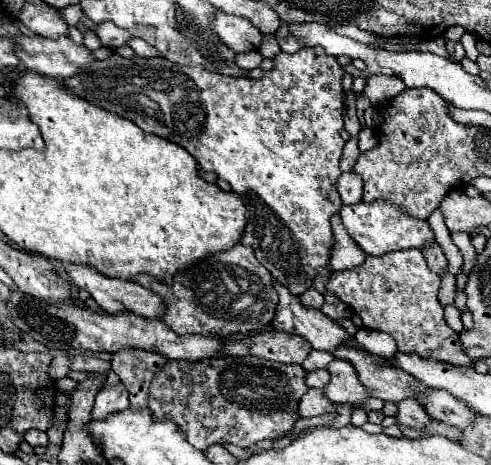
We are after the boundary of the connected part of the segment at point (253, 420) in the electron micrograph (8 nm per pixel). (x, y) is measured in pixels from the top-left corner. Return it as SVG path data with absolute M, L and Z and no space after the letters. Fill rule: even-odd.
M223 357L209 359L205 363L167 361L151 381L149 409L157 419L173 419L187 433L187 441L197 449L207 449L209 445L221 441L229 441L245 449L261 439L277 439L283 433L291 431L293 423L299 419L297 405L307 389L305 371L299 365L275 363L259 357Z

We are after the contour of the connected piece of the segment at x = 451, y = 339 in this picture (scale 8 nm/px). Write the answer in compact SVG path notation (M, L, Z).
M403 249L367 259L347 271L335 271L327 291L335 293L363 321L363 327L391 333L401 353L417 353L423 359L443 361L459 367L473 367L475 361L465 355L459 333L447 327L443 307L437 299L441 277L427 267L427 259L417 249Z

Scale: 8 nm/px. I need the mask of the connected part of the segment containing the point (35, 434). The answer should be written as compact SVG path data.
M29 429L27 433L25 433L25 441L31 445L31 447L37 447L37 445L47 445L49 441L47 441L47 435L45 435L45 431L39 431L39 429Z

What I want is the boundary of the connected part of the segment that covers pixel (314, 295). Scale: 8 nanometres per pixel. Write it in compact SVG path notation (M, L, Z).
M309 289L309 291L305 291L305 293L301 295L301 301L303 301L303 305L307 305L307 307L319 309L319 307L323 305L323 295L321 295L319 291L315 291L315 289Z

